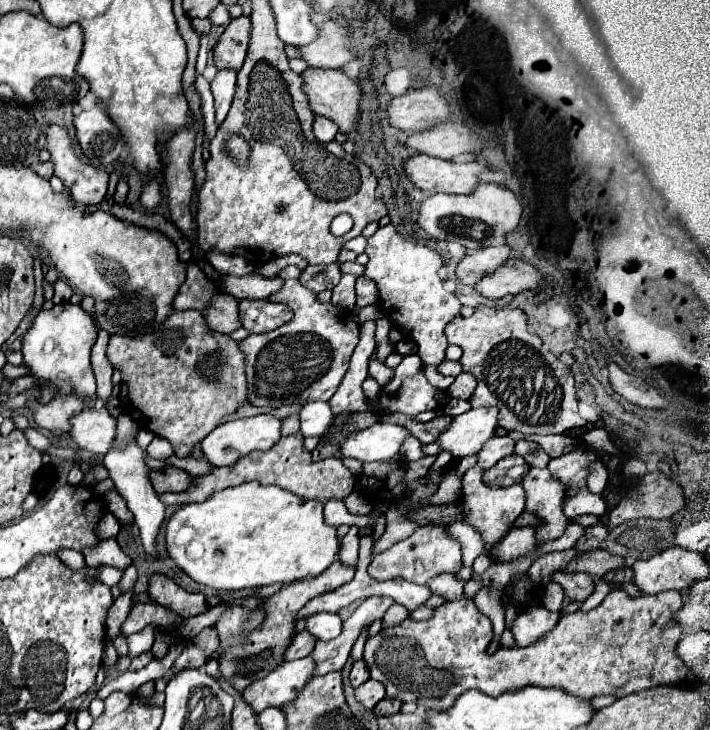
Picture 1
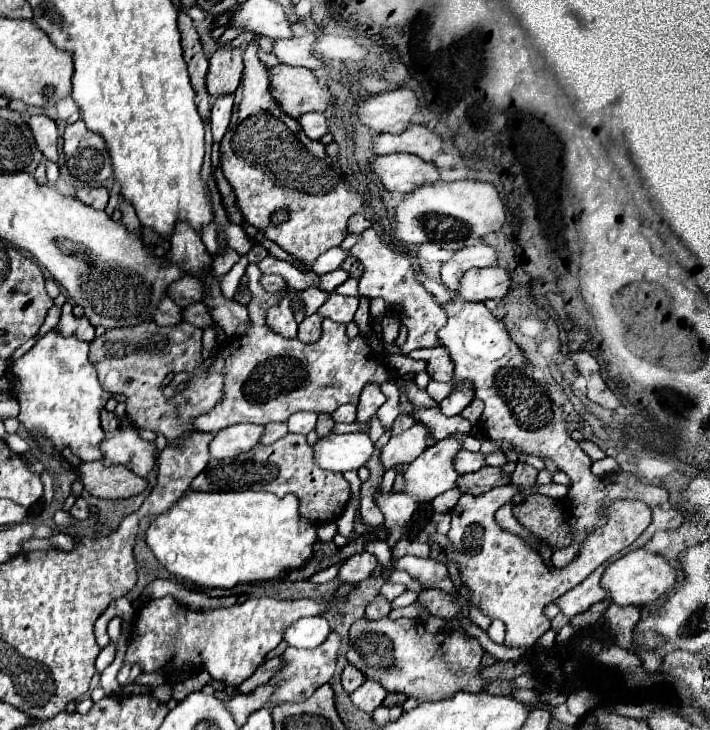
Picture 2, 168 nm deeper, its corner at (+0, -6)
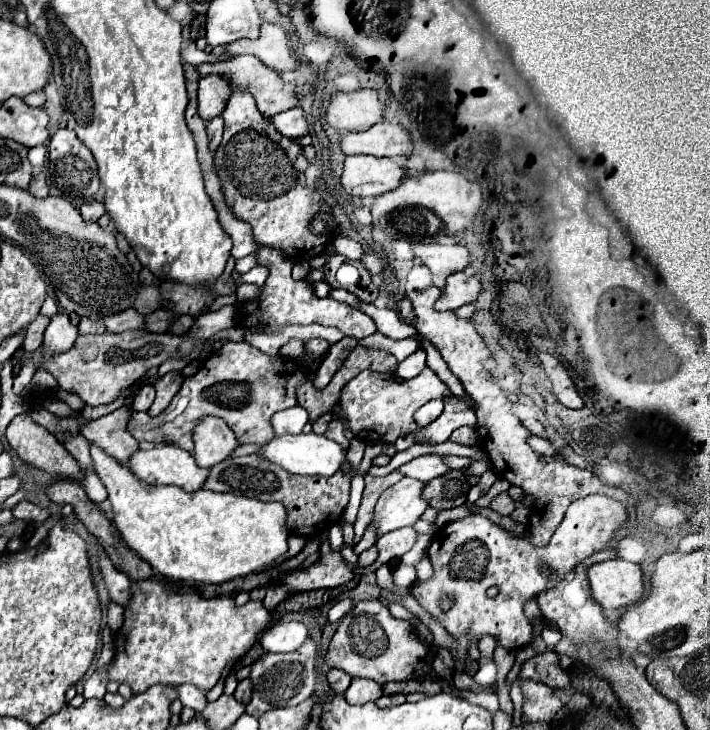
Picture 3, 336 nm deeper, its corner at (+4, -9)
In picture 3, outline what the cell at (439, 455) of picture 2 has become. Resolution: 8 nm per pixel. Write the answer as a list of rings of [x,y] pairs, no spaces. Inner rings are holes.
[[[404,477],[390,489],[386,489],[374,511],[374,523],[376,523],[376,537],[382,537],[388,531],[402,529],[408,525],[414,525],[424,509],[428,507],[426,501],[422,501],[420,481],[410,481],[410,477]]]

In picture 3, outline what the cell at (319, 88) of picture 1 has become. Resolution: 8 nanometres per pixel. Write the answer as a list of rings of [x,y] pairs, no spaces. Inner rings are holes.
[[[238,55],[234,59],[228,59],[228,61],[216,61],[216,63],[202,63],[198,65],[198,73],[200,77],[206,77],[206,75],[220,75],[226,79],[226,83],[234,89],[240,89],[240,91],[248,91],[250,95],[254,95],[256,99],[256,107],[258,111],[264,115],[264,117],[272,117],[276,113],[282,113],[284,109],[292,109],[298,101],[296,97],[292,95],[286,95],[284,93],[284,81],[280,79],[280,75],[272,69],[266,69],[266,65],[262,65],[256,57],[252,55]]]

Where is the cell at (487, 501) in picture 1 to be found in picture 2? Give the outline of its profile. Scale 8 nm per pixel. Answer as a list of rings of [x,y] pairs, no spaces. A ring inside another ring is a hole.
[[[506,484],[482,496],[462,494],[458,504],[450,512],[452,528],[448,532],[448,538],[458,548],[448,556],[460,564],[462,580],[472,590],[474,604],[486,616],[500,618],[506,624],[504,646],[508,648],[532,648],[538,638],[550,628],[550,620],[542,612],[544,606],[588,578],[610,556],[630,546],[650,524],[650,508],[646,504],[612,502],[612,506],[608,508],[610,516],[606,514],[606,524],[602,528],[596,528],[588,536],[580,556],[566,568],[552,568],[550,572],[536,550],[530,550],[522,538],[506,532],[494,520],[496,510],[506,502],[512,502],[512,498],[520,492],[522,490],[516,484]]]

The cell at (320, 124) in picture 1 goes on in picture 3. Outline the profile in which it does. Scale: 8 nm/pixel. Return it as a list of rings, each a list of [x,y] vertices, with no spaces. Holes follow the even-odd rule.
[[[292,107],[288,111],[272,115],[270,121],[278,133],[282,133],[284,137],[290,137],[290,139],[296,139],[296,137],[302,137],[308,133],[308,121],[304,119],[304,113],[300,107]]]

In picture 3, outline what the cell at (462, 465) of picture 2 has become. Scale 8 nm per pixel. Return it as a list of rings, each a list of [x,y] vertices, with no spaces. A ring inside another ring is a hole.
[[[424,455],[424,457],[416,457],[410,463],[398,467],[398,471],[404,477],[412,477],[418,481],[430,481],[434,477],[440,477],[442,473],[450,471],[440,455]]]

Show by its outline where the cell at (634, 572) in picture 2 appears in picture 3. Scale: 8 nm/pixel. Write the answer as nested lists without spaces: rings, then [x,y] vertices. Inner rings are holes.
[[[610,559],[588,567],[588,583],[594,601],[602,609],[618,609],[636,603],[642,593],[642,571],[636,563]]]

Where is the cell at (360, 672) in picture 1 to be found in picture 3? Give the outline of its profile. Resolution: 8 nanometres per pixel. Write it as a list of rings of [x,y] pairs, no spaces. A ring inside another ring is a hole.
[[[330,669],[330,671],[328,671],[328,685],[330,685],[330,689],[332,689],[334,693],[338,693],[338,695],[342,695],[342,693],[348,689],[350,681],[352,681],[352,677],[346,675],[344,671],[338,671],[338,669]]]

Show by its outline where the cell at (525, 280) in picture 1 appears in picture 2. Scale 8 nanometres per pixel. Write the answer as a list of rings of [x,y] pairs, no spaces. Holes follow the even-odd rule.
[[[502,266],[472,268],[460,282],[460,296],[468,302],[484,302],[488,298],[500,300],[512,286],[512,274]]]

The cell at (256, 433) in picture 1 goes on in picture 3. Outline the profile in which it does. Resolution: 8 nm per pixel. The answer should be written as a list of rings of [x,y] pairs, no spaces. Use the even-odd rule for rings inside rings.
[[[202,417],[192,429],[194,459],[198,467],[212,467],[236,449],[234,431],[220,417]]]

